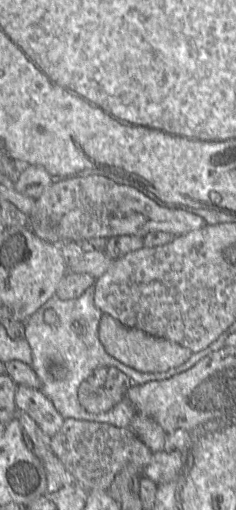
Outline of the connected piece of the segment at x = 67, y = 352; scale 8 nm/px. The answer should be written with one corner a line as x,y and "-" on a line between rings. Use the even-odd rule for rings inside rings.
92,285
80,297
70,300
62,300
54,294
24,322
25,339
32,352
31,367
41,382
39,389
51,400
64,419
86,420
106,423
118,428
129,428
137,411
127,398
124,397
111,410
100,414
87,412
79,403
78,388
92,371
98,367
116,367
130,378
133,385
162,381
190,369
201,359
215,352
211,351
211,345
214,342
207,348
193,353
180,366
160,373
139,372
110,356
101,344
98,327
103,313
94,304
94,291
95,287
-
49,309
54,310
58,316
56,324
51,325
45,321
44,314

